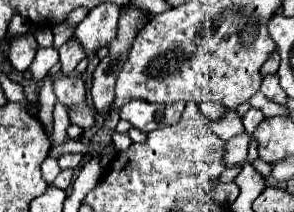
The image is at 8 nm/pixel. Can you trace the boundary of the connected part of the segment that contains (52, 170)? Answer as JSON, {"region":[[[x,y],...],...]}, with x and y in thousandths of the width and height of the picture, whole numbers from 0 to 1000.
{"region":[[[156,745],[150,755],[150,774],[143,774],[143,840],[163,858],[163,868],[177,868],[177,849],[190,840],[204,821],[204,783],[197,783],[197,755],[184,755],[184,745]]]}

